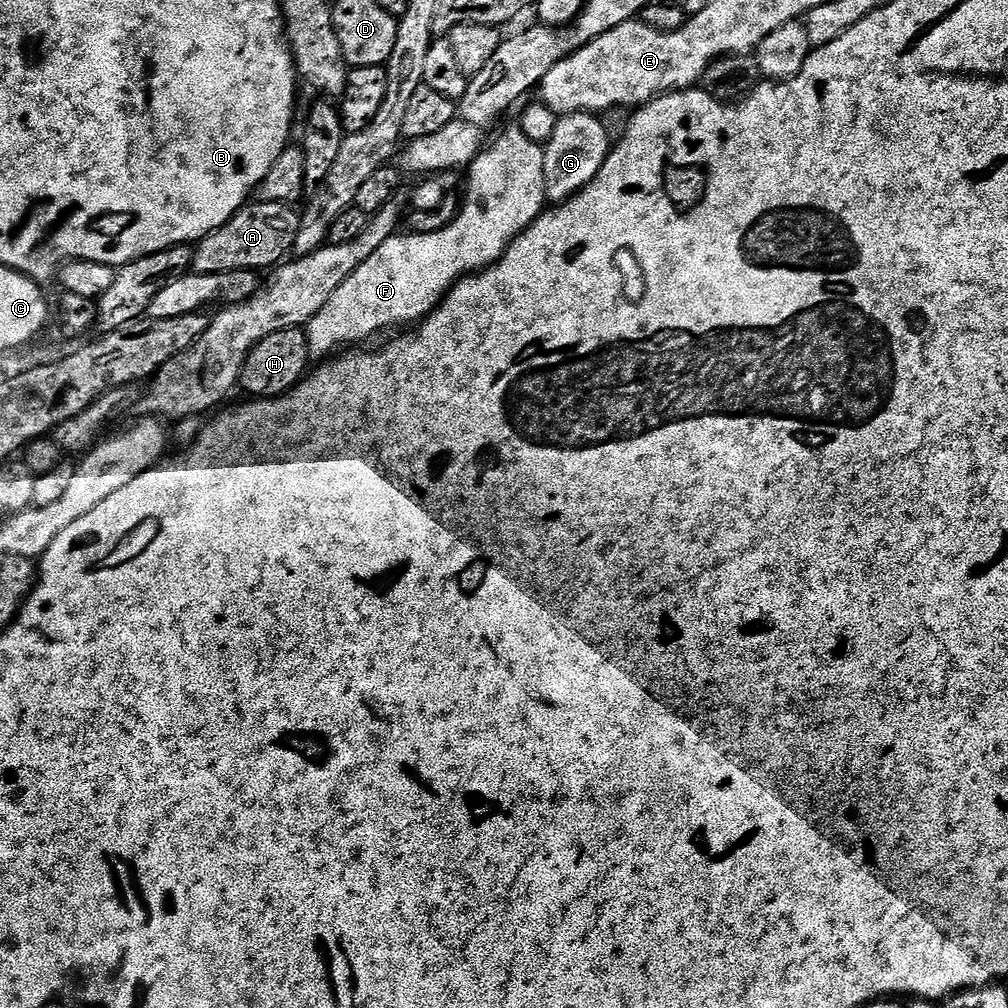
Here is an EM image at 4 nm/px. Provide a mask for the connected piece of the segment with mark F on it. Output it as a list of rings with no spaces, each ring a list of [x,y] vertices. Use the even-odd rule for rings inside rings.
[[[519,126],[508,128],[492,145],[479,152],[466,169],[468,185],[462,191],[460,212],[457,213],[442,230],[434,230],[434,234],[397,234],[391,236],[334,294],[330,294],[330,302],[310,318],[306,326],[308,334],[308,350],[311,359],[323,361],[349,346],[360,346],[363,340],[384,332],[387,328],[404,330],[409,326],[419,325],[444,299],[445,294],[464,276],[474,272],[482,272],[494,262],[504,257],[507,250],[533,222],[545,211],[548,195],[546,194],[546,174],[544,173],[544,150],[536,144]]]

